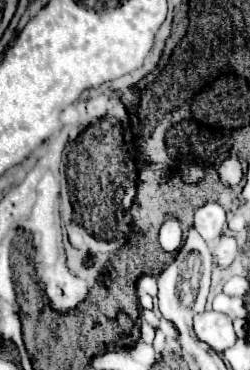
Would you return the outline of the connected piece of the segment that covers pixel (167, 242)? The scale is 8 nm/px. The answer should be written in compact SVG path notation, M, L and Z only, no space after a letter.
M167 217L167 221L163 223L161 231L159 231L159 243L165 251L177 251L181 245L181 227L179 221L173 217Z

